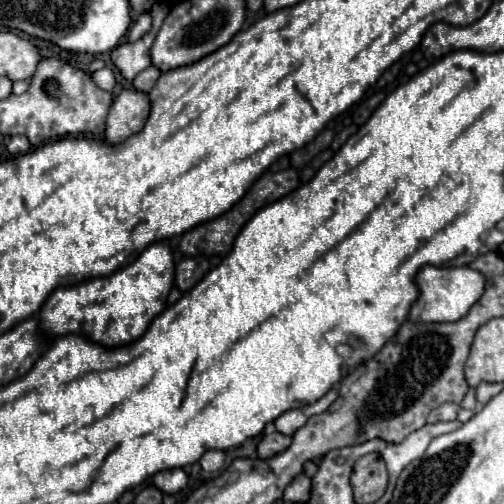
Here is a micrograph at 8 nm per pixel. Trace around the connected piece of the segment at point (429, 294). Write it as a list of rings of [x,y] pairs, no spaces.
[[[424,266],[414,278],[420,296],[412,304],[408,320],[410,322],[456,322],[460,316],[468,312],[468,308],[482,296],[484,292],[484,276],[480,272],[458,266],[458,268],[436,268],[436,266]]]

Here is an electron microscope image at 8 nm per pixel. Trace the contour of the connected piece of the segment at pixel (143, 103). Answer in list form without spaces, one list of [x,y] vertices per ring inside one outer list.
[[[122,90],[110,108],[106,120],[106,140],[110,144],[120,144],[128,136],[142,130],[148,120],[150,100],[146,92],[140,90]]]

